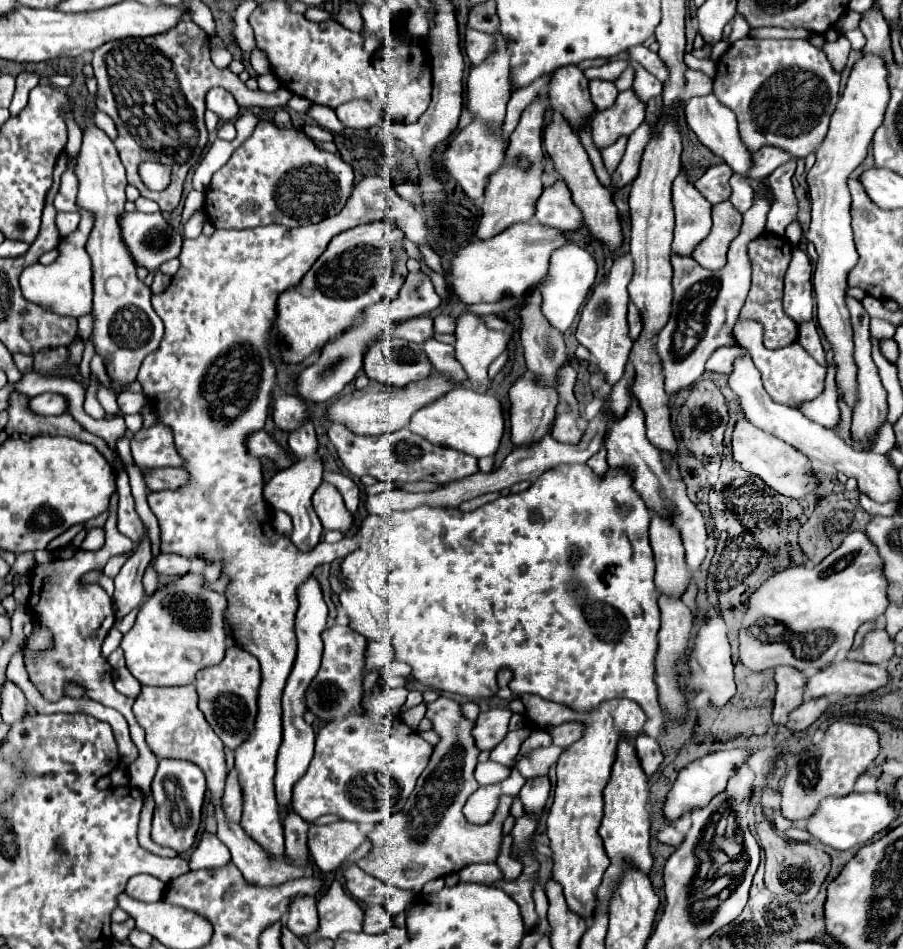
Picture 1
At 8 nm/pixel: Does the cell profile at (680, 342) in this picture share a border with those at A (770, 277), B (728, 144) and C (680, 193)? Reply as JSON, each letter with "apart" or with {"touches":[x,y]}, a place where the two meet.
{"A":{"touches":[749,270]},"B":{"touches":[763,198]},"C":{"touches":[680,254]}}

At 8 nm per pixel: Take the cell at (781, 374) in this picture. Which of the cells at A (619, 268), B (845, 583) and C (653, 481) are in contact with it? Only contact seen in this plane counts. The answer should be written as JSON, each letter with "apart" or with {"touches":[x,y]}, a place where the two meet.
{"A":"apart","B":"apart","C":"apart"}

